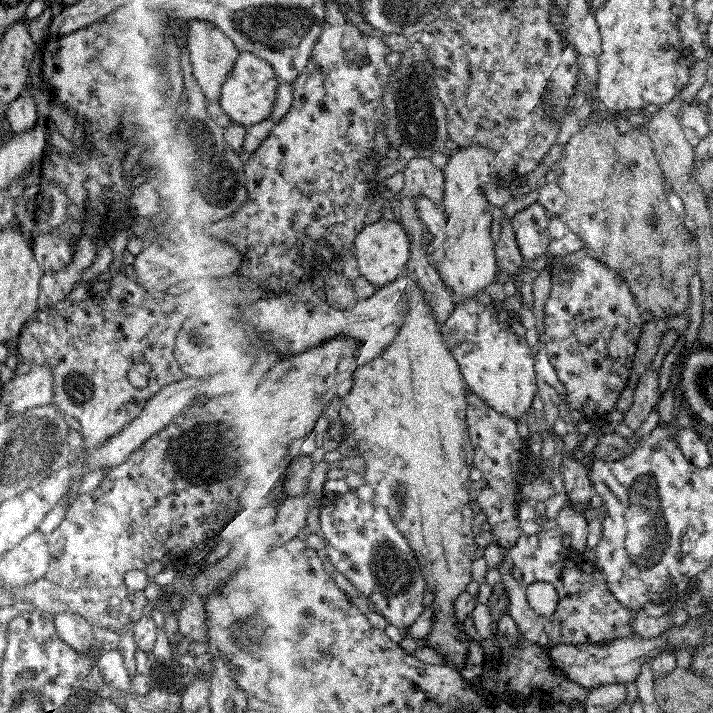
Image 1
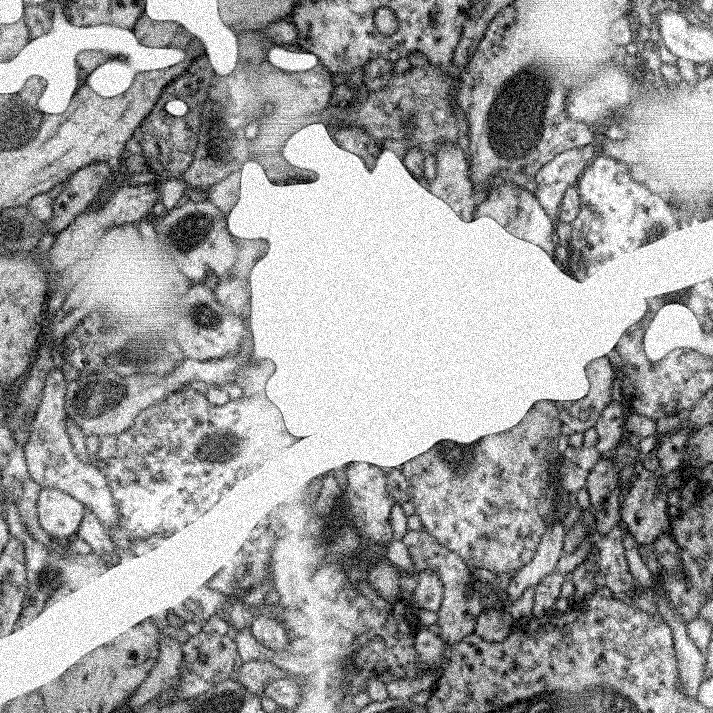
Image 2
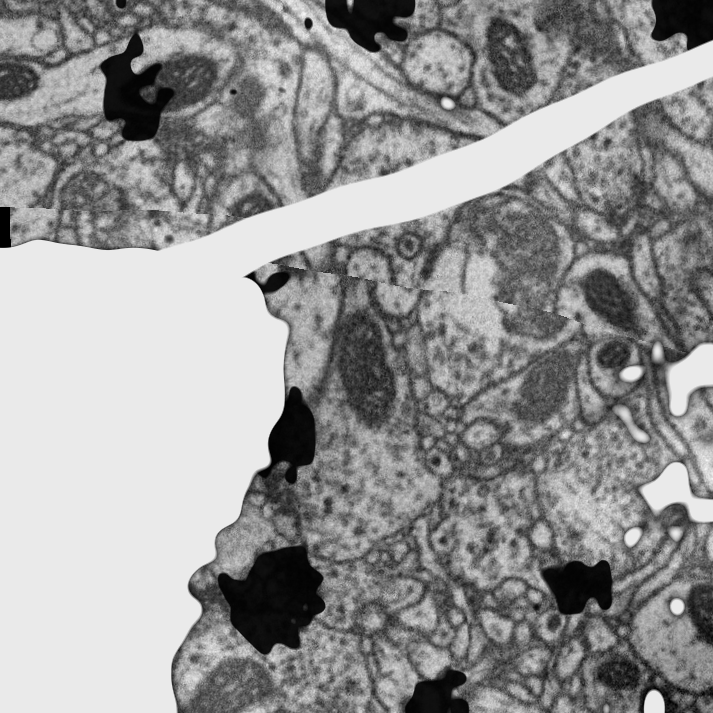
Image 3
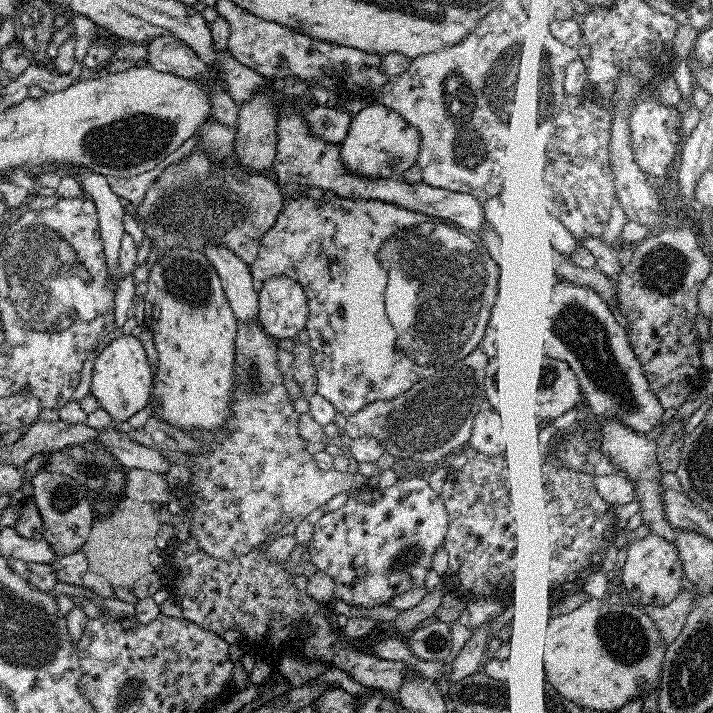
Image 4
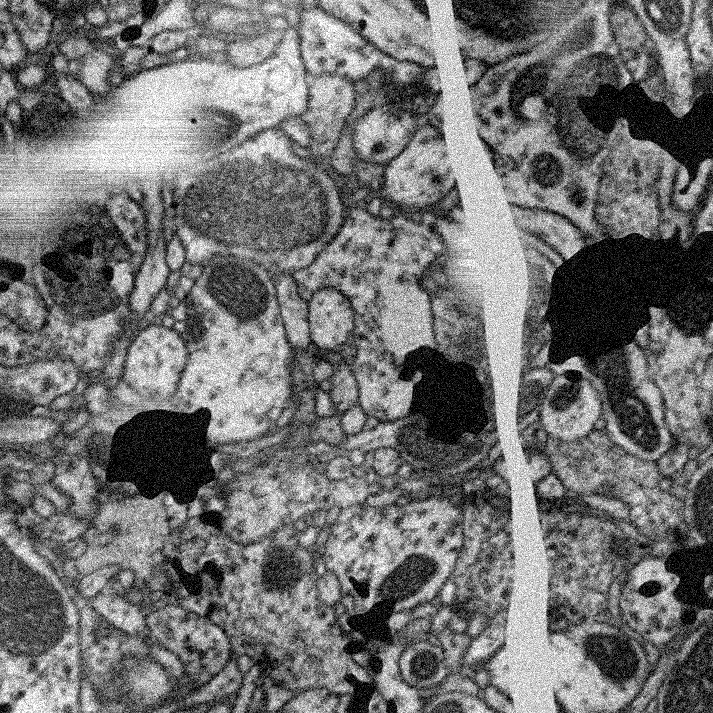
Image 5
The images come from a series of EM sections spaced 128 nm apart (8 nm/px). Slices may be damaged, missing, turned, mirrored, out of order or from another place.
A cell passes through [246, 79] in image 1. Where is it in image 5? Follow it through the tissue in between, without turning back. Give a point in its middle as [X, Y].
[426, 172]

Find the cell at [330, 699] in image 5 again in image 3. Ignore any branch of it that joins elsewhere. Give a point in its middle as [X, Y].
[484, 704]

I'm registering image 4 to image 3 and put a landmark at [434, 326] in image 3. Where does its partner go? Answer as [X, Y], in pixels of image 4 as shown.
[323, 341]

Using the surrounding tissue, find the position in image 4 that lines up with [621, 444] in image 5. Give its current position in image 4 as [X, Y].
[604, 419]

